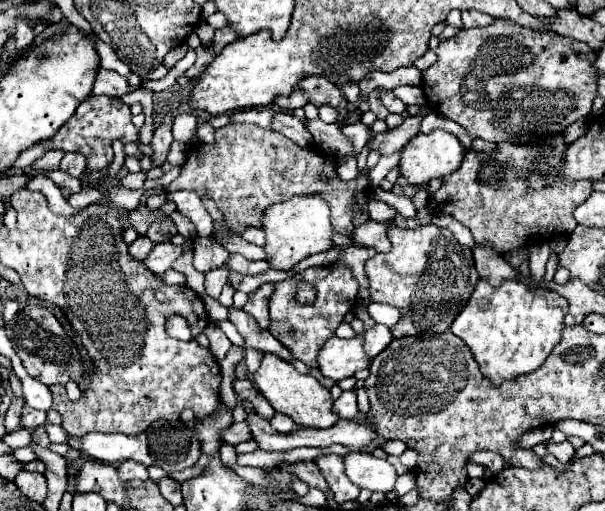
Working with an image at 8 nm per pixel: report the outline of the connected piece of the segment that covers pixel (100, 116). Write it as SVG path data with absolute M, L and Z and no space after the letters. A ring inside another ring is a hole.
M88 97L84 103L80 103L80 107L76 109L76 113L72 115L72 119L68 123L64 123L64 127L60 127L60 131L46 141L48 149L62 149L62 151L74 151L74 153L82 153L86 157L86 165L92 171L102 171L112 163L112 141L120 139L122 143L130 143L130 141L138 141L138 129L132 125L132 113L130 107L124 105L120 99L110 101L110 97Z

